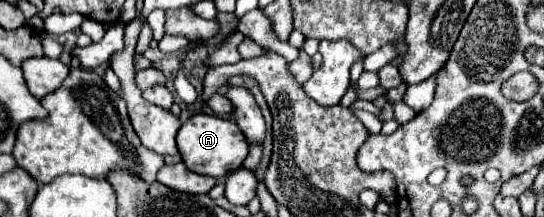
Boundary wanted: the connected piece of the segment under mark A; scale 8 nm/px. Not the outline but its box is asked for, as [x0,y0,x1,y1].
[176,114,248,178]

